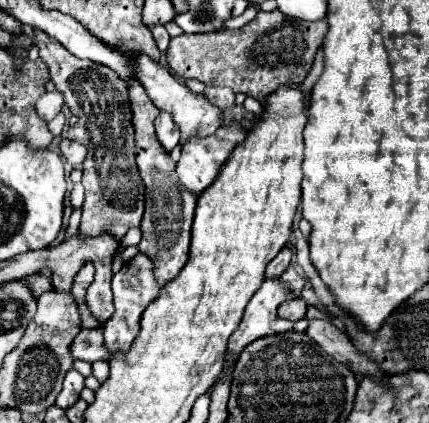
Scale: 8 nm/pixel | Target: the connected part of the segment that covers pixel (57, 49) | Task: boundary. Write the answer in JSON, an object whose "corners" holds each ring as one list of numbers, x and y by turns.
{"corners":[[34,30,34,44,38,46,40,60,50,70,50,80,56,84,56,90,64,94,66,106,80,118,70,126,66,138,88,148,82,178,86,198,80,232,104,232,108,228,108,232,116,232,122,238,130,228,140,226,144,212,144,182,134,160,134,128,126,82,108,66,72,56,60,42,40,30]]}

